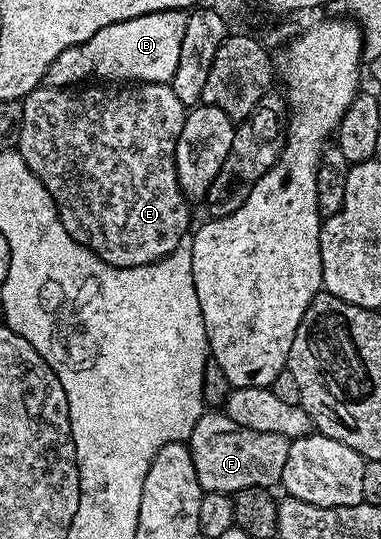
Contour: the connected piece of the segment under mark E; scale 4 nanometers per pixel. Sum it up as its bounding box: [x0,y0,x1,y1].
[18,83,189,267]

